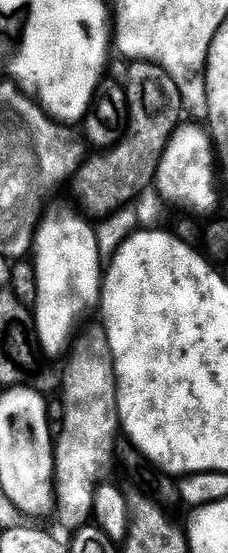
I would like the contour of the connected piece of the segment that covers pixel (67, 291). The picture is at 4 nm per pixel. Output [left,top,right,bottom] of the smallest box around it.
[32,201,104,358]

